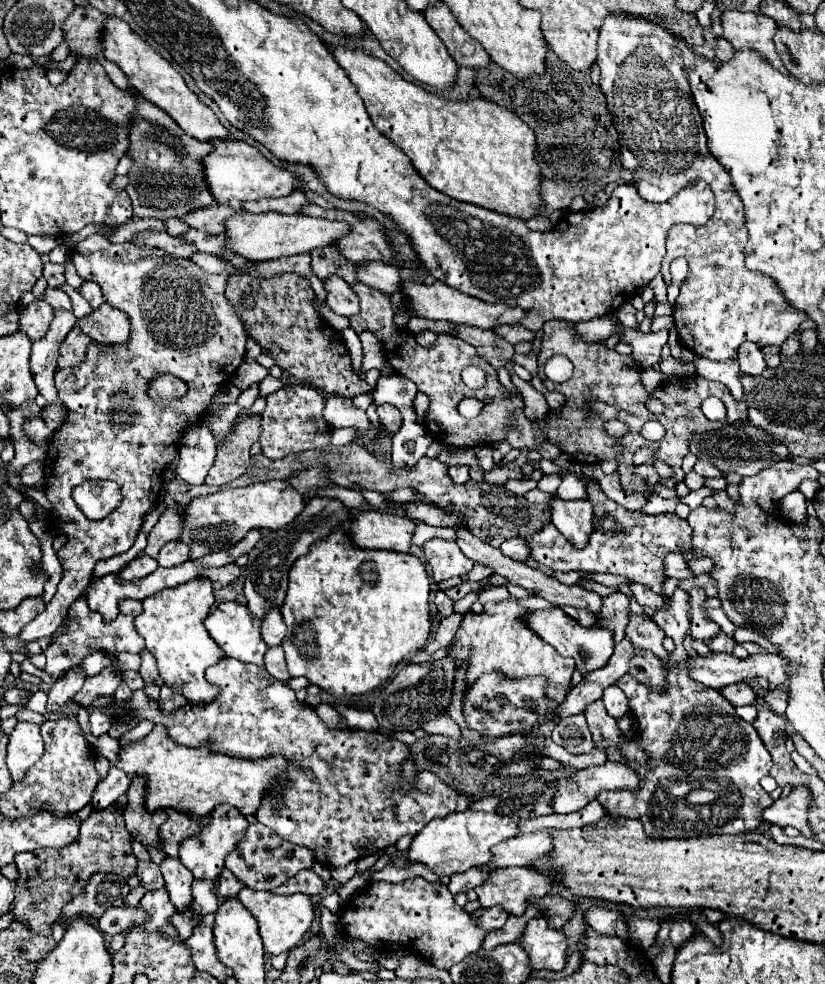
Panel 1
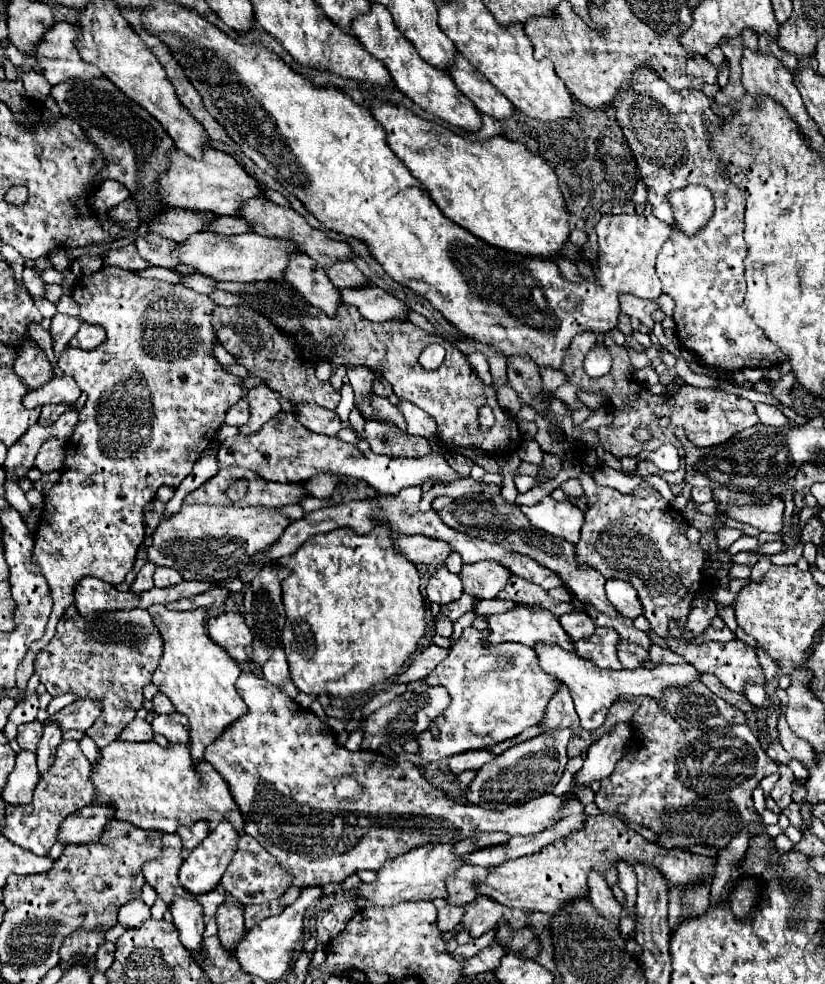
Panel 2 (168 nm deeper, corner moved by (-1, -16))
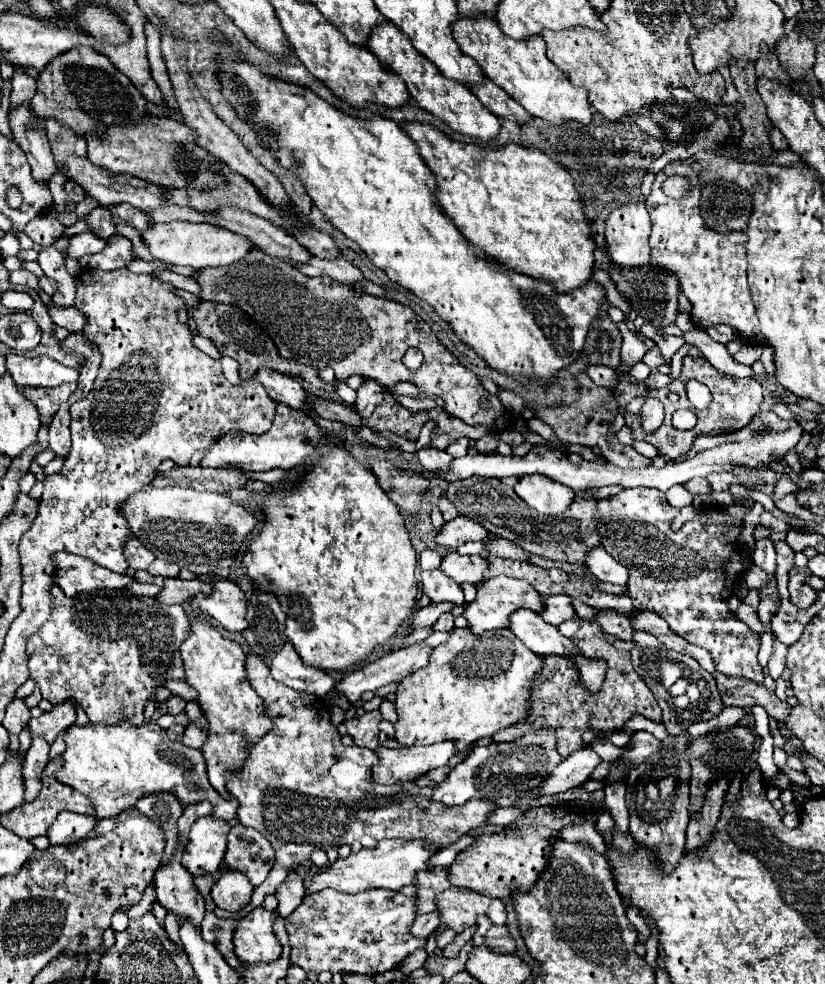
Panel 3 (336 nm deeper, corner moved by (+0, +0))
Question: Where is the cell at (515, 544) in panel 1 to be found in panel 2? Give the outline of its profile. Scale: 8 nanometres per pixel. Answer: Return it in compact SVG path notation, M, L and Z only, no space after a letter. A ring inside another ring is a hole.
M481 560L477 564L465 564L461 570L461 580L467 594L479 598L495 598L505 582L509 582L509 568L497 564L497 560Z

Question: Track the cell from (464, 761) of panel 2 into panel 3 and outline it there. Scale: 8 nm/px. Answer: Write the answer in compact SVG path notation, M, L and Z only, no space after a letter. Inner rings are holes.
M450 740L416 748L378 746L376 748L378 764L372 768L372 782L376 784L398 784L408 780L414 782L418 776L438 766L446 766L452 754L454 744Z

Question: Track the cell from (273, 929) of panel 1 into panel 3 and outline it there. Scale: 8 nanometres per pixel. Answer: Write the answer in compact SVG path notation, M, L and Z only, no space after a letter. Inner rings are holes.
M254 908L234 928L234 954L244 964L272 962L280 956L282 946L272 932L272 912Z

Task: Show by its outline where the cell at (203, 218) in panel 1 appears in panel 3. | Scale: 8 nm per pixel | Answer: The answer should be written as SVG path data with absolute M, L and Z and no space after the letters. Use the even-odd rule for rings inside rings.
M40 118L40 124L44 126L44 132L50 140L50 146L52 146L52 154L54 154L54 160L56 164L60 166L60 170L66 174L66 178L70 178L72 182L76 182L78 186L84 188L86 196L94 198L98 204L120 204L120 202L128 202L140 210L148 210L148 208L154 208L154 206L160 206L160 204L168 204L164 198L162 198L162 188L160 186L154 186L150 182L142 182L140 178L132 178L132 176L124 176L124 174L114 174L110 172L108 168L100 168L96 164L92 164L86 156L86 142L82 136L72 136L72 132L68 132L68 128L64 128L64 124L52 120L52 118L46 118L42 120Z

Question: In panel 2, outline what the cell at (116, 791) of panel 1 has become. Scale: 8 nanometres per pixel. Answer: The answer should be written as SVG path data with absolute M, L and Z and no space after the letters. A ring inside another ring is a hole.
M93 802L63 820L59 830L59 842L87 844L91 840L97 840L111 818L113 818L113 804Z

